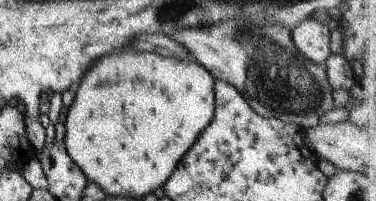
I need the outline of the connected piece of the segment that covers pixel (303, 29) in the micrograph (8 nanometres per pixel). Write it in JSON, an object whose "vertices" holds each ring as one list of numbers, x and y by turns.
{"vertices":[[312,18,304,19,290,31,295,49,314,64,323,64,334,50,334,33]]}

